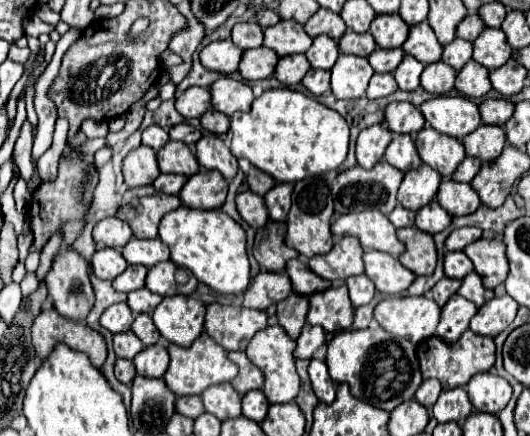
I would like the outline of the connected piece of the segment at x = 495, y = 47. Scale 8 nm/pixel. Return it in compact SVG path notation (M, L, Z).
M485 28L473 44L475 44L473 60L485 66L487 70L495 70L501 64L505 64L513 52L505 32L499 28Z

